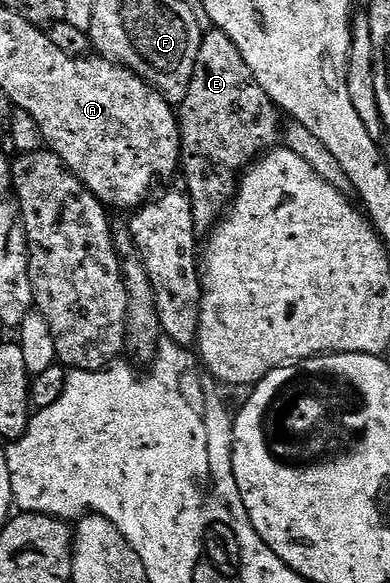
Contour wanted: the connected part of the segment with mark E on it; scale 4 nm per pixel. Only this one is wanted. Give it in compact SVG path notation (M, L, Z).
M207 30L195 59L189 94L178 105L177 115L181 174L187 178L185 191L193 206L195 231L207 234L234 201L241 173L280 143L281 113L252 80L245 58L230 38L218 30Z

